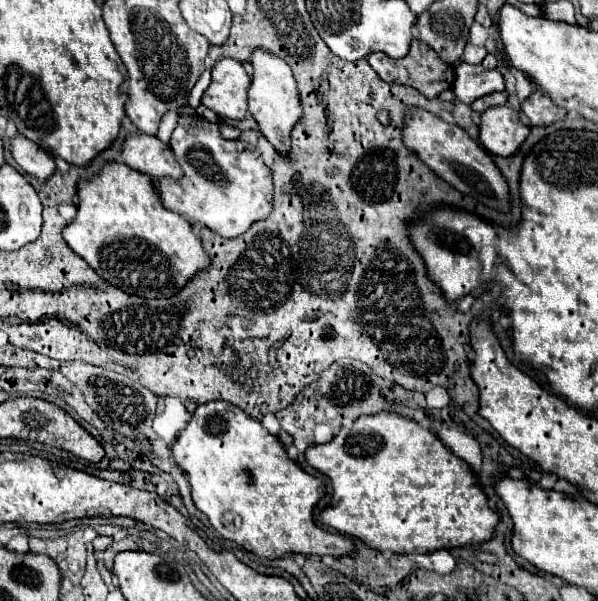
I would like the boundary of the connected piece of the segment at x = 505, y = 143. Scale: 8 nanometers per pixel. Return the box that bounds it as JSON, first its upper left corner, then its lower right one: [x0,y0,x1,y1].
[479,105,529,157]

